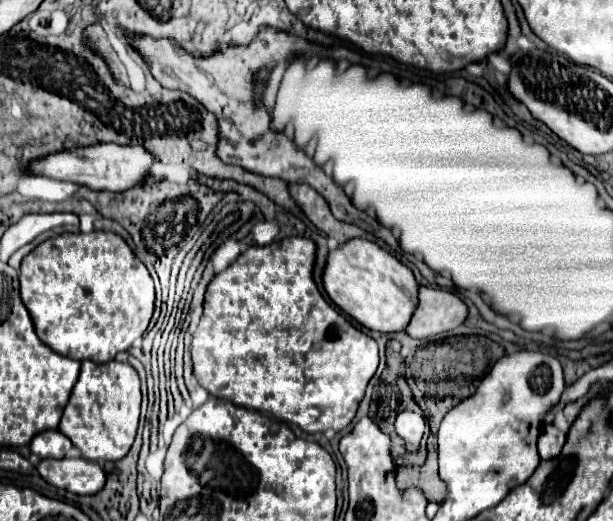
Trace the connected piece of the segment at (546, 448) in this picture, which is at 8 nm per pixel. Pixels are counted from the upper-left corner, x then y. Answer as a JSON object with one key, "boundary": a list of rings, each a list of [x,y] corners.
{"boundary":[[[548,424],[542,428],[542,434],[538,438],[538,452],[540,452],[540,458],[544,460],[550,460],[554,458],[556,454],[560,454],[562,446],[566,442],[566,432],[556,428],[554,424]]]}

